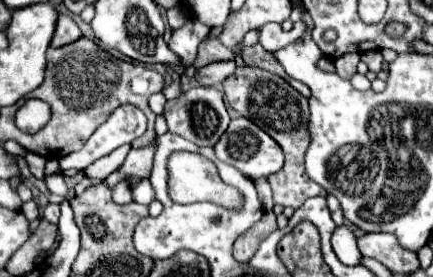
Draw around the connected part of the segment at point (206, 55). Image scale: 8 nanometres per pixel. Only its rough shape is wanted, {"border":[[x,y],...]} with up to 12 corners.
{"border":[[205,37],[193,67],[205,67],[213,61],[233,59],[217,39]]}

